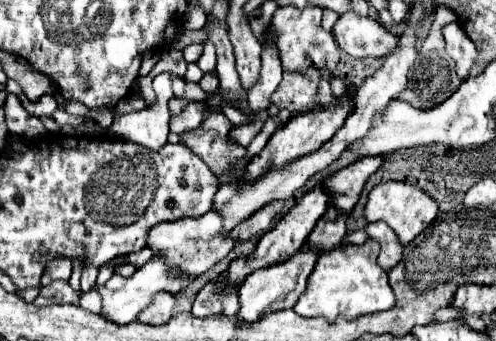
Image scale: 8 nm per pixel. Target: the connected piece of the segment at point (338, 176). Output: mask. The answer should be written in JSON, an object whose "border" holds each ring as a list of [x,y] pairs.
{"border":[[[383,156],[361,158],[355,164],[331,174],[323,180],[323,186],[331,192],[331,204],[343,212],[351,212],[359,202],[361,190],[371,174],[383,166]]]}

